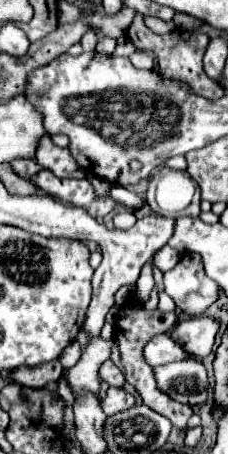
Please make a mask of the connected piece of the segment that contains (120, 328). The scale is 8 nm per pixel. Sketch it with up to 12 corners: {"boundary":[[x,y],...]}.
{"boundary":[[129,303],[117,319],[117,343],[127,381],[143,405],[179,431],[193,415],[161,393],[143,345],[167,333],[175,313]]}

